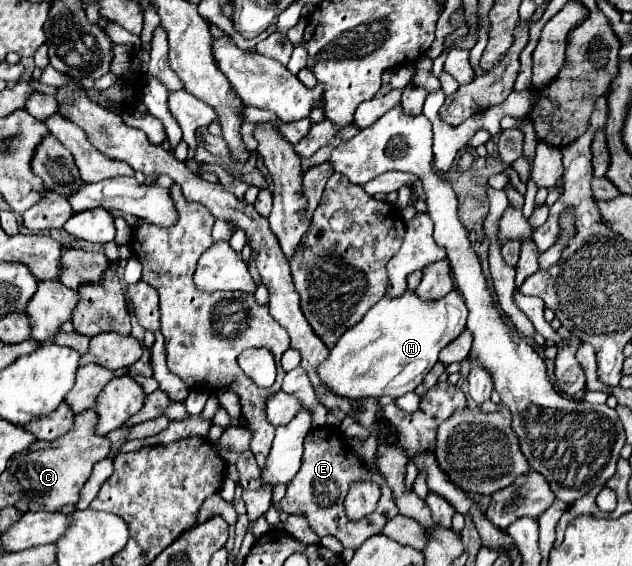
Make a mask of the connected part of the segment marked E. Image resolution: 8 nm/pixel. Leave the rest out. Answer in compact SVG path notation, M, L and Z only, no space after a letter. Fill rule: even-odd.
M329 426L313 428L305 438L305 452L303 452L301 468L295 474L293 482L289 482L287 492L285 492L283 500L279 502L279 510L289 512L289 514L305 514L309 520L309 526L313 528L313 532L317 536L333 534L345 548L355 550L369 536L373 536L375 532L381 532L385 522L389 522L391 518L395 518L399 514L397 504L393 502L393 492L389 490L389 486L385 486L385 478L381 478L383 482L379 478L381 478L381 474L377 470L369 470L353 454L347 440L343 438L343 434L337 428L329 428ZM355 480L373 480L373 482L381 484L381 490L385 494L385 496L381 496L375 512L365 516L359 522L347 520L345 510L343 510L343 498L349 490L349 484Z

